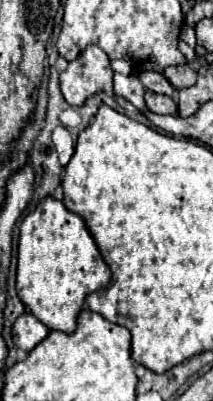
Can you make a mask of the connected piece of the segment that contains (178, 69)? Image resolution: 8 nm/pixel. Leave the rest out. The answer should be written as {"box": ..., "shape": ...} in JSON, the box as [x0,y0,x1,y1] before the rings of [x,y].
{"box":[164,64,196,90],"shape":[[[184,64],[184,66],[172,66],[172,68],[166,68],[164,70],[164,76],[170,80],[170,84],[180,90],[180,88],[188,88],[196,82],[196,72]]]}

